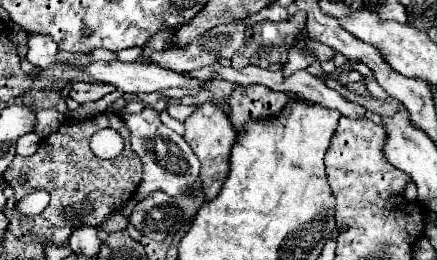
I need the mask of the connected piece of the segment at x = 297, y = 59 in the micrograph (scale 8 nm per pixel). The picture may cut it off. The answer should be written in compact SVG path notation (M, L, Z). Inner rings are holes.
M297 41L297 43L291 47L289 59L287 59L287 63L283 65L283 73L285 73L285 75L291 75L293 71L299 71L299 69L307 69L309 63L313 61L311 57L299 53L299 49L307 49L307 47L305 47L301 41Z

